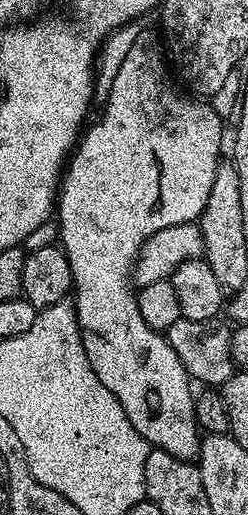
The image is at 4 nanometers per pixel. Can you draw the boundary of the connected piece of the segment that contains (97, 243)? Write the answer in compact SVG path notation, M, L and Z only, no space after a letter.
M146 31L137 36L136 43L130 48L125 58L125 63L117 72L117 79L113 82L107 101L102 102L103 114L95 122L92 120L84 128L63 170L57 198L58 240L61 242L64 255L69 259L73 304L77 315L77 323L79 324L79 334L81 335L81 343L85 347L85 355L93 367L93 375L97 375L97 379L101 379L101 383L105 383L105 387L109 387L109 391L113 391L117 403L121 403L121 411L125 411L125 415L129 415L129 423L133 423L133 427L137 427L137 431L145 438L148 445L169 451L169 455L173 455L182 461L191 461L198 458L201 440L201 430L195 424L193 382L187 376L185 367L181 367L181 359L177 359L173 347L169 347L166 336L153 331L153 327L149 327L145 323L145 319L141 319L141 311L137 311L136 290L133 288L133 270L139 260L139 253L143 244L147 241L147 237L157 234L157 231L162 231L165 227L172 227L174 224L198 222L201 211L205 207L205 199L209 199L209 190L213 187L213 175L216 174L216 169L221 164L219 148L223 145L223 125L225 125L225 121L224 118L219 117L217 111L206 100L196 99L186 92L183 92L184 94L179 93L180 86L173 80L172 74L169 72L168 62L165 60L165 49L161 44L160 34L155 33Z

